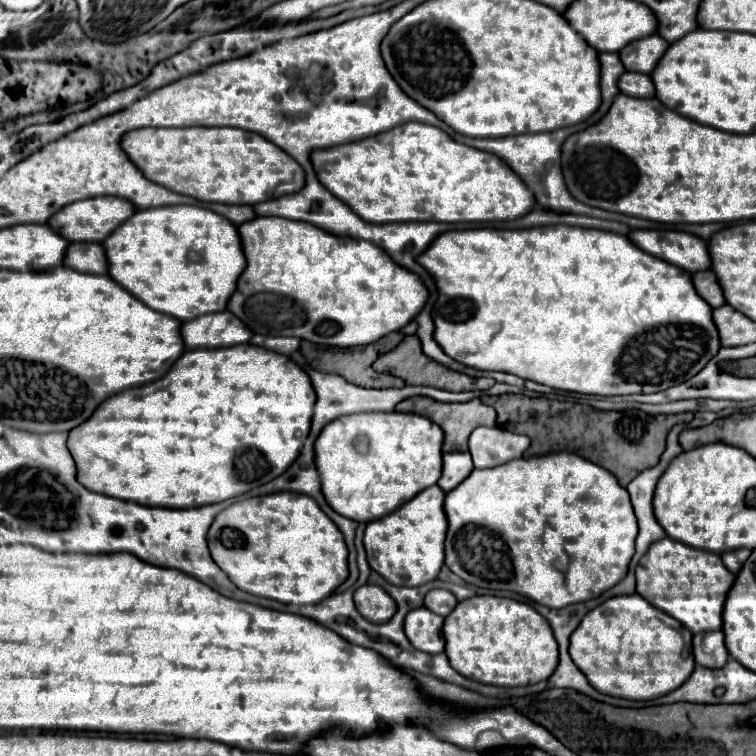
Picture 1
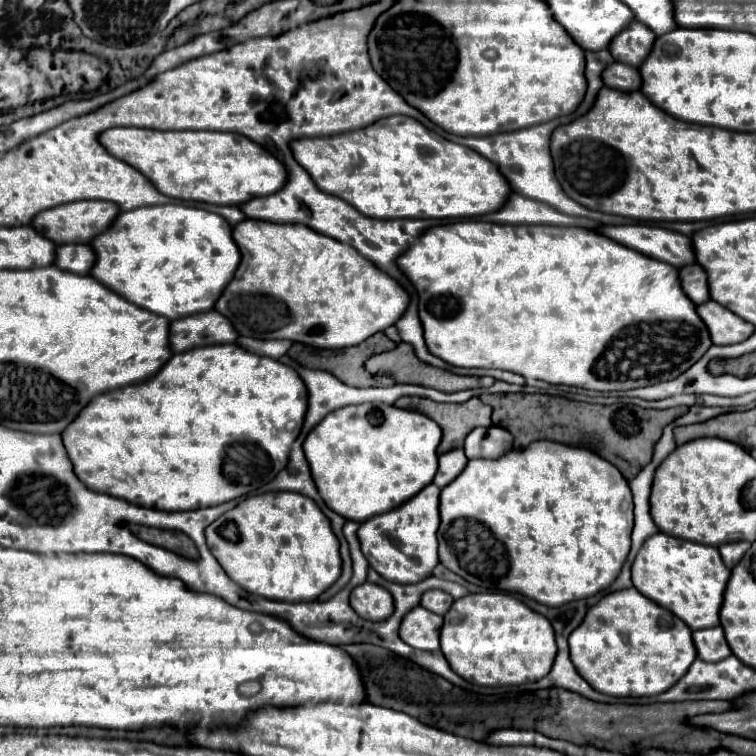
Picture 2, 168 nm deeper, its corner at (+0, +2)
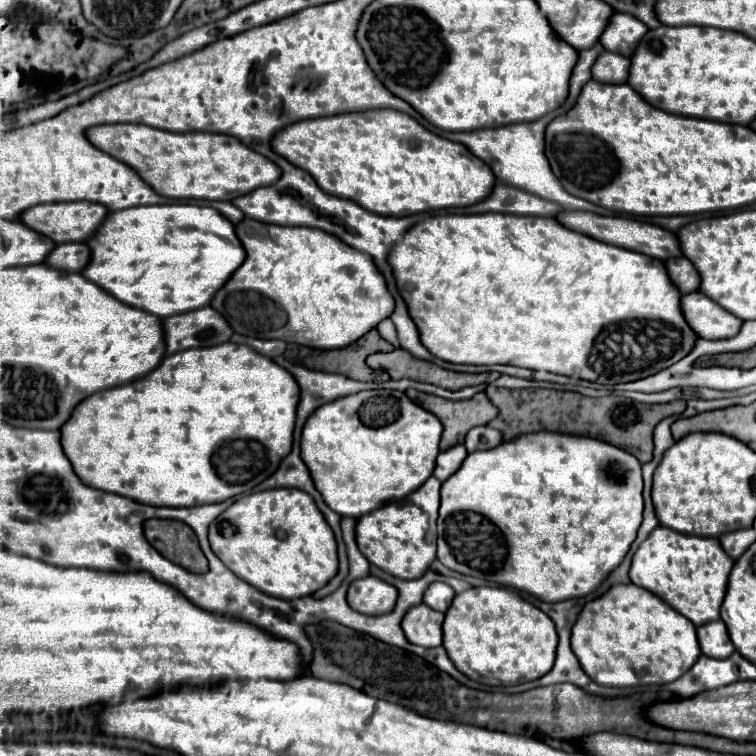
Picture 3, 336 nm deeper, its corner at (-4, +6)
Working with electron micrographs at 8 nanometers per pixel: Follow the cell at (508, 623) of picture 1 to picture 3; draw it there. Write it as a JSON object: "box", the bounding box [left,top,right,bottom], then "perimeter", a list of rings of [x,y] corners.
{"box":[442,587,558,686],"perimeter":[[[474,587],[456,594],[446,610],[442,628],[442,646],[454,666],[470,680],[486,686],[508,686],[538,680],[554,664],[558,646],[554,622],[508,587]]]}

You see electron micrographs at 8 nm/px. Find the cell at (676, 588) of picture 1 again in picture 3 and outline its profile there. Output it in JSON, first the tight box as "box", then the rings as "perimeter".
{"box":[630,526,734,626],"perimeter":[[[658,526],[636,550],[630,568],[630,580],[656,594],[676,612],[684,614],[694,626],[720,618],[720,606],[726,594],[728,574],[734,560],[724,554],[718,538],[686,536],[676,530]]]}

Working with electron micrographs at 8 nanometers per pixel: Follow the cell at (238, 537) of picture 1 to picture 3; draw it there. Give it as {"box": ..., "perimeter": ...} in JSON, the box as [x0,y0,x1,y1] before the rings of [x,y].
{"box":[208,488,338,600],"perimeter":[[[274,488],[242,496],[212,522],[208,540],[212,552],[238,578],[282,600],[310,596],[338,572],[332,528],[314,500],[302,490]]]}

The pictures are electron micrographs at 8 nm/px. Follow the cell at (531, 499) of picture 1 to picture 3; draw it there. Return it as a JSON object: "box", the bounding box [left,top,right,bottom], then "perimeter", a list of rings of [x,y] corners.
{"box":[438,432,642,602],"perimeter":[[[558,432],[522,434],[492,450],[472,452],[440,490],[438,560],[466,576],[534,594],[546,602],[580,598],[596,590],[622,562],[642,522],[640,460],[590,436]]]}

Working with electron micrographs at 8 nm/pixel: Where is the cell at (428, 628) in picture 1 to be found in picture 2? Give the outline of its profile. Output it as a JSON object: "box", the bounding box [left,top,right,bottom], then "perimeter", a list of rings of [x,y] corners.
{"box":[400,606,442,650],"perimeter":[[[416,606],[400,624],[400,638],[416,650],[440,650],[442,616]]]}

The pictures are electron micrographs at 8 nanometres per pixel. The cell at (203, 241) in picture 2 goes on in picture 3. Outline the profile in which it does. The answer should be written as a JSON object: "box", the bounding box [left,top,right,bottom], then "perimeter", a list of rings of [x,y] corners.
{"box":[82,204,244,318],"perimeter":[[[160,204],[160,206],[134,206],[126,210],[110,212],[100,230],[86,242],[92,256],[82,270],[84,278],[96,282],[102,290],[116,300],[150,312],[158,318],[182,314],[208,306],[212,294],[224,286],[224,282],[244,262],[244,248],[234,234],[234,226],[214,208],[202,208],[194,204]]]}

